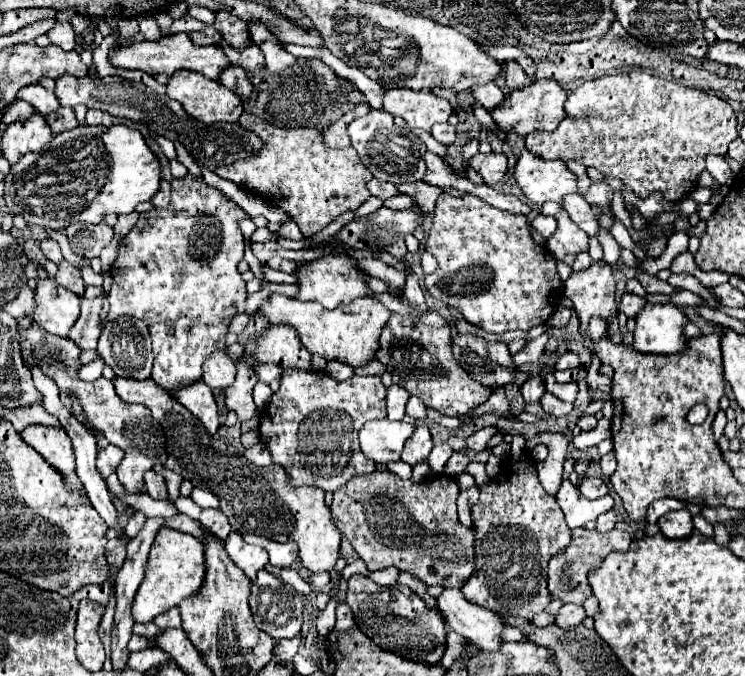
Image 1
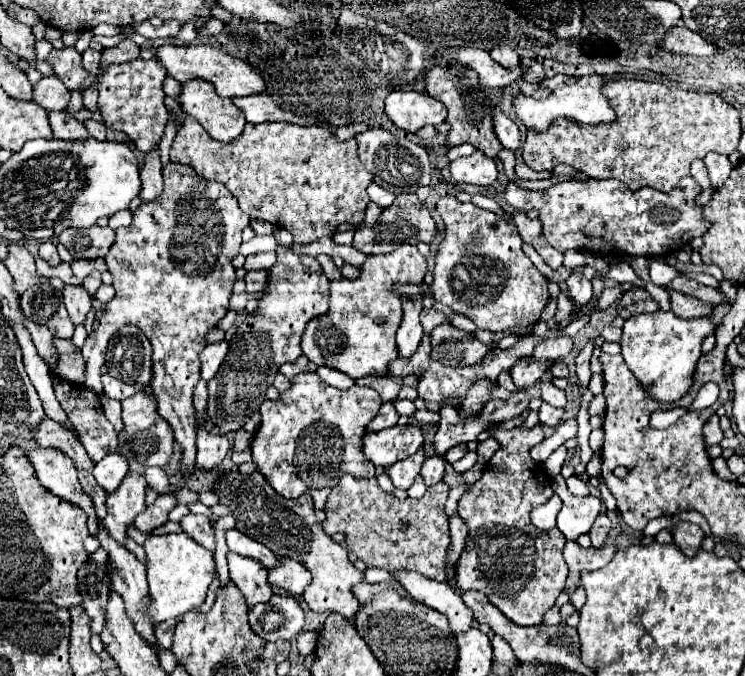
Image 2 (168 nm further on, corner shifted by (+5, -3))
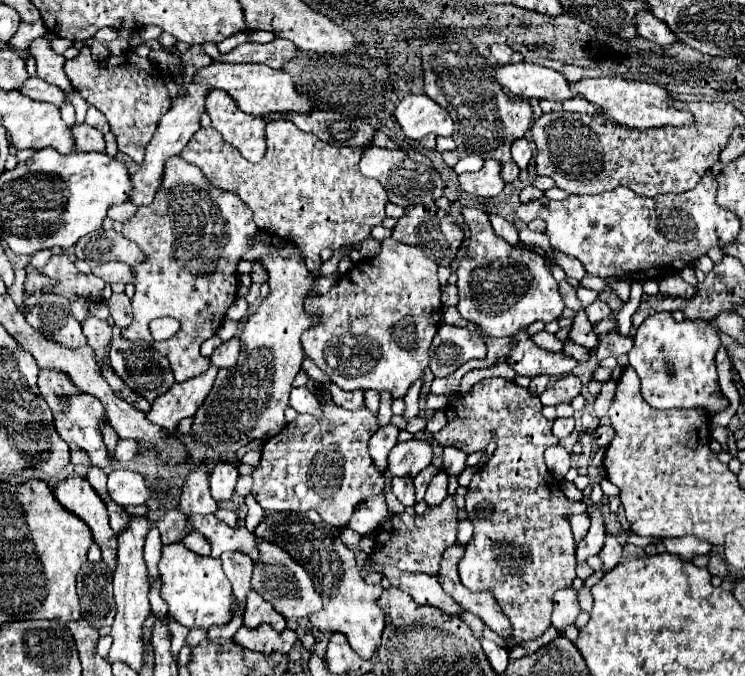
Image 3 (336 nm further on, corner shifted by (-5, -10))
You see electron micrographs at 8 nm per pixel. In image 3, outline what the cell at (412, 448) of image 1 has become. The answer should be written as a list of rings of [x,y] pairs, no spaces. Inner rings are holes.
[[[410,476],[392,478],[392,492],[396,494],[396,498],[404,506],[414,506],[416,504],[416,490],[414,490],[414,482],[412,482]]]

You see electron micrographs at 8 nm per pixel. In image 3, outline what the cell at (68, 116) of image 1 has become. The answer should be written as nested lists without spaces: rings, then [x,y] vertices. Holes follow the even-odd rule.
[[[74,124],[72,136],[78,152],[104,152],[104,136],[88,124]]]

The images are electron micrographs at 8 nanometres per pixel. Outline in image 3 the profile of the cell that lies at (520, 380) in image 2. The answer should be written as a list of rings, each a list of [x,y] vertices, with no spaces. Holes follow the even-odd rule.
[[[522,330],[516,334],[516,348],[512,354],[506,358],[506,362],[516,370],[518,376],[560,376],[560,374],[570,374],[572,368],[576,366],[576,360],[562,352],[548,352],[544,348],[538,348],[530,336]]]

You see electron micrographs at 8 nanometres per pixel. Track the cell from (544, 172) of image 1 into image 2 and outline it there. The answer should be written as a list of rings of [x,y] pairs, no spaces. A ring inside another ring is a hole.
[[[684,177],[678,181],[676,189],[662,193],[652,187],[642,187],[630,191],[618,179],[584,179],[584,181],[564,181],[546,191],[528,191],[516,183],[506,187],[506,203],[516,211],[536,209],[544,225],[546,241],[558,249],[578,249],[590,253],[612,253],[628,257],[654,257],[654,255],[676,255],[694,237],[702,237],[710,221],[702,219],[702,207],[696,205],[696,197],[702,187],[694,177]]]

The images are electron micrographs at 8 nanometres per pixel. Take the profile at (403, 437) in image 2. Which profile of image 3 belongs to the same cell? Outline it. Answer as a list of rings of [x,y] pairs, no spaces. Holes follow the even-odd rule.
[[[426,440],[398,442],[388,454],[388,472],[392,476],[416,476],[432,462],[432,446]]]

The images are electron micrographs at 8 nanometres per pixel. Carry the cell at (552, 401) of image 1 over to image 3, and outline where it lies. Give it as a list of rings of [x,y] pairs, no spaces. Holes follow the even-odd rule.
[[[556,418],[552,430],[556,438],[566,438],[574,430],[574,418]]]

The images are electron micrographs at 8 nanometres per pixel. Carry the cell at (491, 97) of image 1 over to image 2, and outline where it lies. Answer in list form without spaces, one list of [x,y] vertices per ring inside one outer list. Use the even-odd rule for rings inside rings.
[[[502,111],[494,113],[494,131],[508,151],[516,151],[520,147],[520,131],[514,121],[510,121]]]

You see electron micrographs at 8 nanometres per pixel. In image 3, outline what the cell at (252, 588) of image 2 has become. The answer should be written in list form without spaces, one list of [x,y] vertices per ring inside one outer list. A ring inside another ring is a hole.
[[[250,588],[248,596],[246,596],[246,612],[244,612],[244,626],[248,628],[256,628],[258,624],[270,624],[276,630],[286,628],[286,620],[280,612],[274,610],[274,606],[264,600],[254,588]]]

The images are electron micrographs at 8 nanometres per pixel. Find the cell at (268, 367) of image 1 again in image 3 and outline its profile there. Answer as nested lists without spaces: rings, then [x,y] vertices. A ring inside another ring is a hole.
[[[306,386],[292,388],[292,392],[290,392],[290,406],[296,412],[300,412],[300,414],[318,416],[318,412],[320,412],[320,404],[318,404],[316,396]]]

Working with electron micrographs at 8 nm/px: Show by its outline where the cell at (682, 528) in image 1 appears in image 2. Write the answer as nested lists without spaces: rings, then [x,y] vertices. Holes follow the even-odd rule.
[[[678,523],[674,529],[672,529],[672,535],[674,535],[674,541],[676,545],[688,555],[688,557],[694,557],[700,547],[702,547],[702,541],[706,539],[704,531],[694,525],[694,523]]]

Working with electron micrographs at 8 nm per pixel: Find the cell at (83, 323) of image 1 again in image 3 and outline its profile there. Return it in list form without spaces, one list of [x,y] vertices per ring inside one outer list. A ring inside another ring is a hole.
[[[122,292],[122,294],[112,294],[112,298],[108,300],[108,310],[114,318],[114,322],[120,328],[126,328],[132,322],[132,310],[130,310],[130,298]]]

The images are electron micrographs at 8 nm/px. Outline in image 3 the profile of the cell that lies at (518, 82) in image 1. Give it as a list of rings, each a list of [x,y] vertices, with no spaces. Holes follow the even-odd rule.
[[[494,44],[492,48],[490,48],[490,52],[492,52],[492,56],[496,58],[496,62],[498,64],[510,64],[512,62],[512,48],[510,46],[506,46],[506,44]]]

